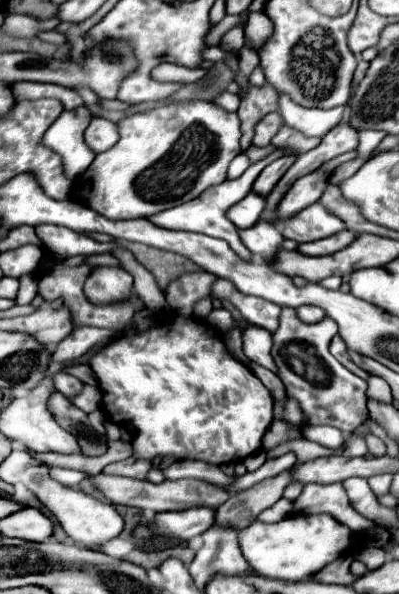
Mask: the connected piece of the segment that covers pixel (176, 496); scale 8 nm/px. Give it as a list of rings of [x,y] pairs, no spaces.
[[[98,473],[98,475],[90,475],[88,477],[92,481],[92,485],[112,503],[120,503],[120,505],[130,505],[130,507],[138,507],[142,511],[150,511],[150,513],[162,513],[162,511],[184,511],[196,505],[206,505],[206,507],[220,507],[226,501],[226,491],[222,487],[216,487],[212,483],[200,481],[200,479],[178,479],[178,481],[164,481],[160,485],[154,485],[150,481],[140,481],[140,479],[132,479],[132,477],[120,477],[120,475],[106,475],[106,473]]]

